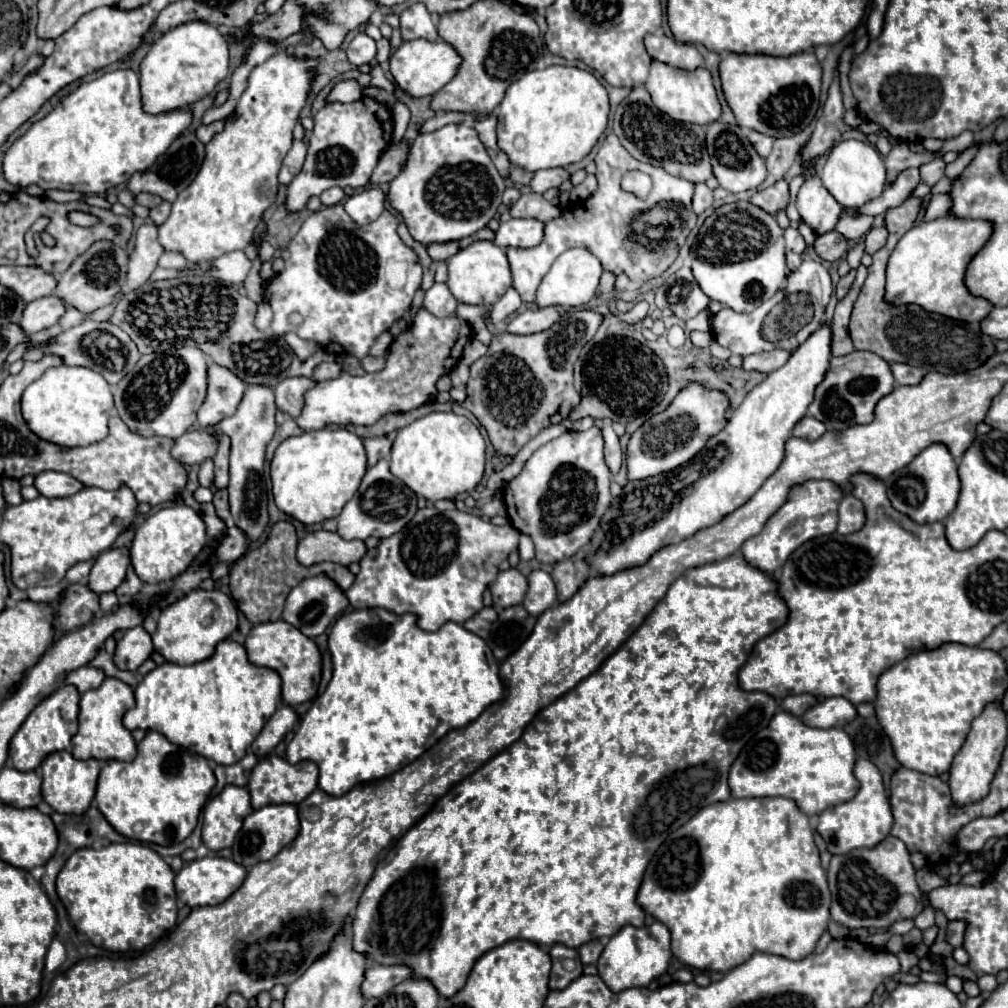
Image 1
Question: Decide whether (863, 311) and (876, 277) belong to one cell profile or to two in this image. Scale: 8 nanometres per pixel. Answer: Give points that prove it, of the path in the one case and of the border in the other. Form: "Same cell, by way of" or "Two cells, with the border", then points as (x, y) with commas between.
Same cell, by way of (872, 294)

